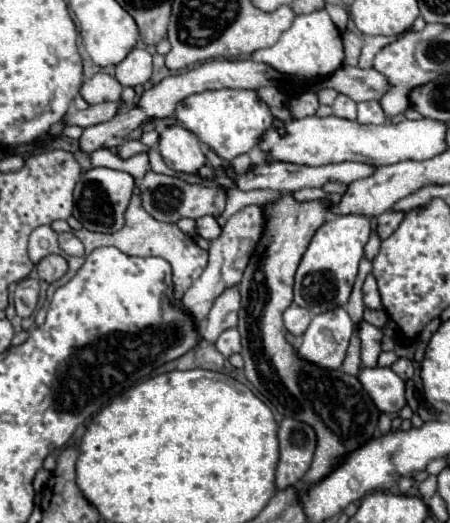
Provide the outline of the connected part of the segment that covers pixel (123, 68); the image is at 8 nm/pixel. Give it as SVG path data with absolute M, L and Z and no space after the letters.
M134 48L120 64L116 64L116 80L122 86L138 86L150 80L152 56L146 50Z

